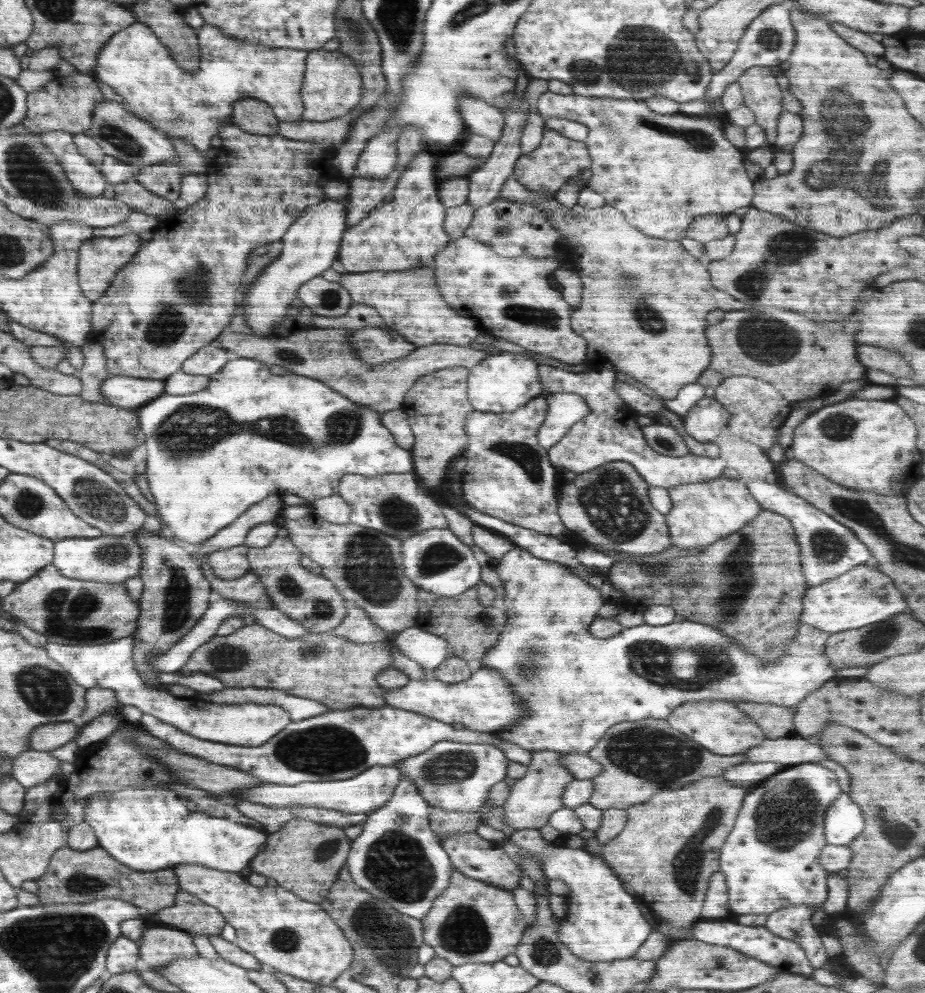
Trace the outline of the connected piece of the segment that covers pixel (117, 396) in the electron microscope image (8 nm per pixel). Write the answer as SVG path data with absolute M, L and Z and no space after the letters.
M109 376L102 380L101 392L110 405L139 410L164 393L164 380Z

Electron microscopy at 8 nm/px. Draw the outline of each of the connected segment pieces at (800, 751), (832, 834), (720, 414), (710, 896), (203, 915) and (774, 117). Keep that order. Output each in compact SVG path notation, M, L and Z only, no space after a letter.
M797 735L766 739L743 753L744 763L780 762L780 764L817 763L829 760L815 741Z
M844 791L828 806L824 816L824 836L827 844L849 845L864 829L860 808Z
M705 397L683 417L683 427L688 436L705 443L722 434L722 429L728 426L728 419L730 414L722 408L720 402Z
M716 872L712 876L706 891L701 918L703 920L725 920L732 916L728 910L728 888L722 872Z
M182 889L176 893L174 904L156 912L154 918L158 919L159 924L186 931L190 935L220 935L226 925L226 920L216 907Z
M753 66L745 70L735 82L740 84L745 105L754 113L755 120L772 146L778 136L777 128L783 113L781 89L776 82L776 74L770 66Z

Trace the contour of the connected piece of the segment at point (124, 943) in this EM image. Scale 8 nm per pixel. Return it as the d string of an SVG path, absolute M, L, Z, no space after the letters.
M121 934L108 949L105 962L107 975L122 974L122 972L135 970L138 959L138 942Z

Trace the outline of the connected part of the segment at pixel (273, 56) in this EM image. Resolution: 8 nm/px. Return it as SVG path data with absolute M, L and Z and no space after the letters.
M135 22L118 34L112 35L111 40L108 40L103 46L103 51L99 53L99 59L96 60L96 66L90 74L94 80L98 79L110 85L118 95L122 95L119 101L132 114L148 121L154 129L162 131L168 140L176 137L176 139L184 139L184 143L192 143L204 157L208 156L212 137L218 134L224 123L231 122L232 103L238 100L260 99L268 103L280 122L301 120L304 104L300 98L300 89L304 82L308 51L274 48L264 44L250 44L238 38L228 38L222 36L220 28L206 23L202 24L197 40L201 51L200 66L196 72L186 72L171 58L167 48L147 25Z

